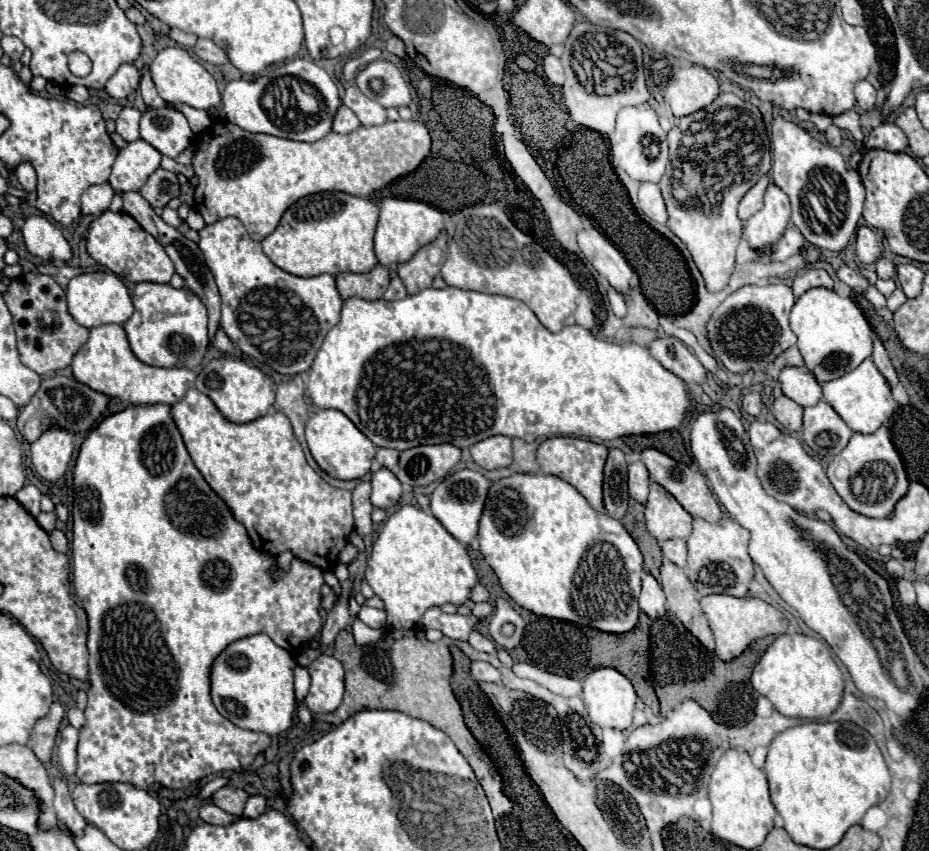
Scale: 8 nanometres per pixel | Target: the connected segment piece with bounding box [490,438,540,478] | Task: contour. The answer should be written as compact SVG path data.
M514 438L512 440L512 450L514 450L514 458L512 458L512 464L508 468L502 468L502 470L496 470L490 478L502 478L502 476L510 476L514 472L528 472L528 474L536 474L538 472L538 464L536 464L536 458L534 458L534 452L538 448L540 440L536 442L524 442L520 438Z

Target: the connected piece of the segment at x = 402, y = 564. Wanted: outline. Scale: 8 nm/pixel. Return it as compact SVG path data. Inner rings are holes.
M400 506L394 514L390 514L386 524L382 526L378 540L372 546L364 578L374 594L380 596L386 604L388 628L412 628L432 606L442 606L448 602L462 606L470 598L470 590L478 582L478 574L466 548L432 514L426 514L418 506Z

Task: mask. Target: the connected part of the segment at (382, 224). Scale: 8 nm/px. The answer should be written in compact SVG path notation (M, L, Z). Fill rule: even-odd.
M384 198L380 206L380 220L376 226L376 236L374 236L376 258L384 266L406 262L414 256L418 248L432 242L440 234L442 228L444 228L444 222L442 222L442 212L438 208L426 202L418 202L418 200Z

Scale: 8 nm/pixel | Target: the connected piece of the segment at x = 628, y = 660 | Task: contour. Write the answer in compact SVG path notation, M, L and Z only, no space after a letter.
M514 604L514 608L526 622L526 632L524 632L522 644L516 650L510 652L514 662L536 664L540 668L546 668L548 672L554 672L554 674L560 674L560 676L572 676L572 678L578 678L578 680L582 680L580 670L590 672L592 668L598 668L598 666L618 668L618 672L622 672L634 684L636 694L644 700L644 704L648 708L652 708L654 712L658 712L658 698L656 698L656 692L650 684L650 672L648 672L650 618L644 612L640 612L636 628L632 628L630 632L608 634L608 632L602 632L602 630L596 630L596 628L536 616L536 614L532 614L532 612L516 606L516 604Z

